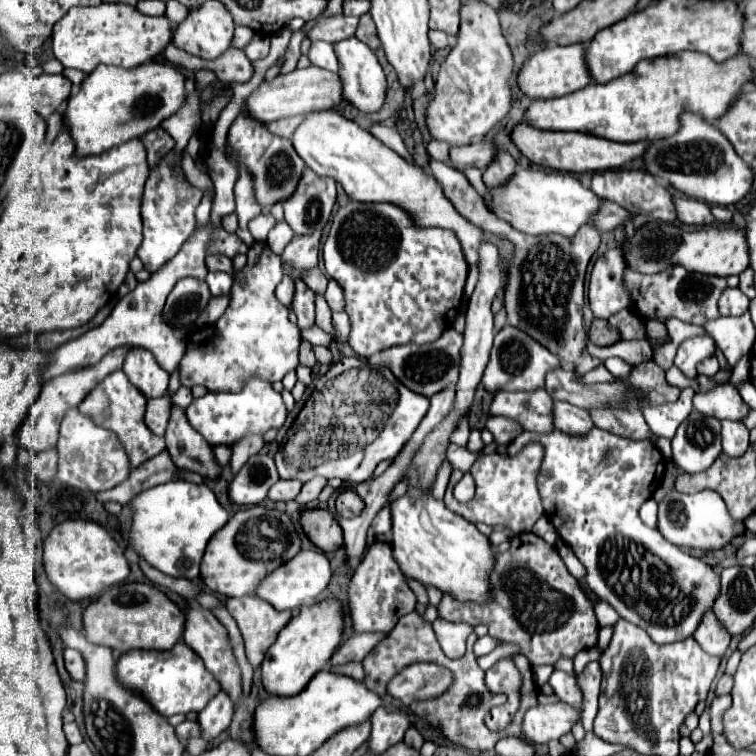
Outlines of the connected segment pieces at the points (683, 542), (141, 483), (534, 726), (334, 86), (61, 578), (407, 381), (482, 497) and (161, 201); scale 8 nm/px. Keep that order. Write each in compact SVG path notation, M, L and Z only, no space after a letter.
M673 491L659 503L659 531L677 547L717 551L745 533L745 525L729 515L725 501L715 491L699 491L693 495Z
M161 451L159 455L155 455L153 459L145 461L143 465L139 465L135 471L131 471L131 475L117 487L97 493L99 501L117 501L121 505L127 505L135 495L139 495L145 489L151 489L155 485L167 483L167 481L175 481L179 479L183 471L175 467L175 463L171 461L167 451Z
M567 703L535 705L525 713L523 733L533 743L549 743L571 733L571 727L579 721L579 711Z
M309 65L307 69L295 69L287 75L275 77L271 81L263 81L261 87L257 87L245 99L243 109L255 119L271 123L275 119L291 117L291 115L307 115L313 111L335 111L341 101L343 101L341 77L333 71L325 71L317 65Z
M71 519L55 525L47 539L43 541L43 563L49 581L63 593L67 599L95 599L107 587L113 587L127 579L129 565L123 555L123 547L97 523Z
M447 329L437 341L427 343L427 345L415 345L415 343L407 343L407 345L397 345L391 347L387 351L381 351L373 357L369 357L369 365L381 365L381 367L389 367L393 371L393 375L411 391L431 397L433 393L441 391L443 387L447 387L449 383L457 383L457 375L459 375L459 361L461 361L461 343L463 343L463 335L457 333L455 329Z
M529 445L525 447L525 451L521 451L521 455L515 455L515 457L503 457L499 453L483 455L469 469L469 473L475 479L475 487L477 487L475 497L467 503L459 503L453 497L453 487L463 477L461 471L453 471L443 501L451 511L463 515L471 523L485 523L491 527L505 525L515 533L529 533L535 521L545 515L541 507L537 483L535 483L537 467L541 467L541 459L543 459L543 449L539 445Z
M169 151L157 167L151 169L151 175L145 183L145 193L143 193L143 205L141 205L141 215L143 215L143 243L139 245L137 257L143 261L143 267L149 273L155 273L161 269L171 257L177 255L181 245L191 237L195 231L195 209L201 203L201 193L197 187L193 187L183 169L181 169L181 159L183 151Z

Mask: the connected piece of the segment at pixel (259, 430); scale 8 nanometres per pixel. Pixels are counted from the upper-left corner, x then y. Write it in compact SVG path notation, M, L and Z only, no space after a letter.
M251 379L241 393L207 393L201 399L193 399L187 409L187 419L191 427L215 447L233 445L247 435L265 435L269 429L281 429L287 419L287 411L281 395L273 391L271 383Z

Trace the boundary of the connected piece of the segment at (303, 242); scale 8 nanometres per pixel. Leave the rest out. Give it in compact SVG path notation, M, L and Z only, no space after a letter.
M315 231L315 233L309 233L309 235L295 235L289 241L281 259L295 267L293 279L301 279L303 269L311 269L311 267L317 265L319 241L321 241L321 231Z

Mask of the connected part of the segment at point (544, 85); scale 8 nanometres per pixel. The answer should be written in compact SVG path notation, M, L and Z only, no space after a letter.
M547 45L541 51L537 51L533 57L529 57L519 73L517 73L517 85L521 93L529 99L553 99L569 95L577 89L583 89L593 79L589 79L589 71L585 65L585 45Z

